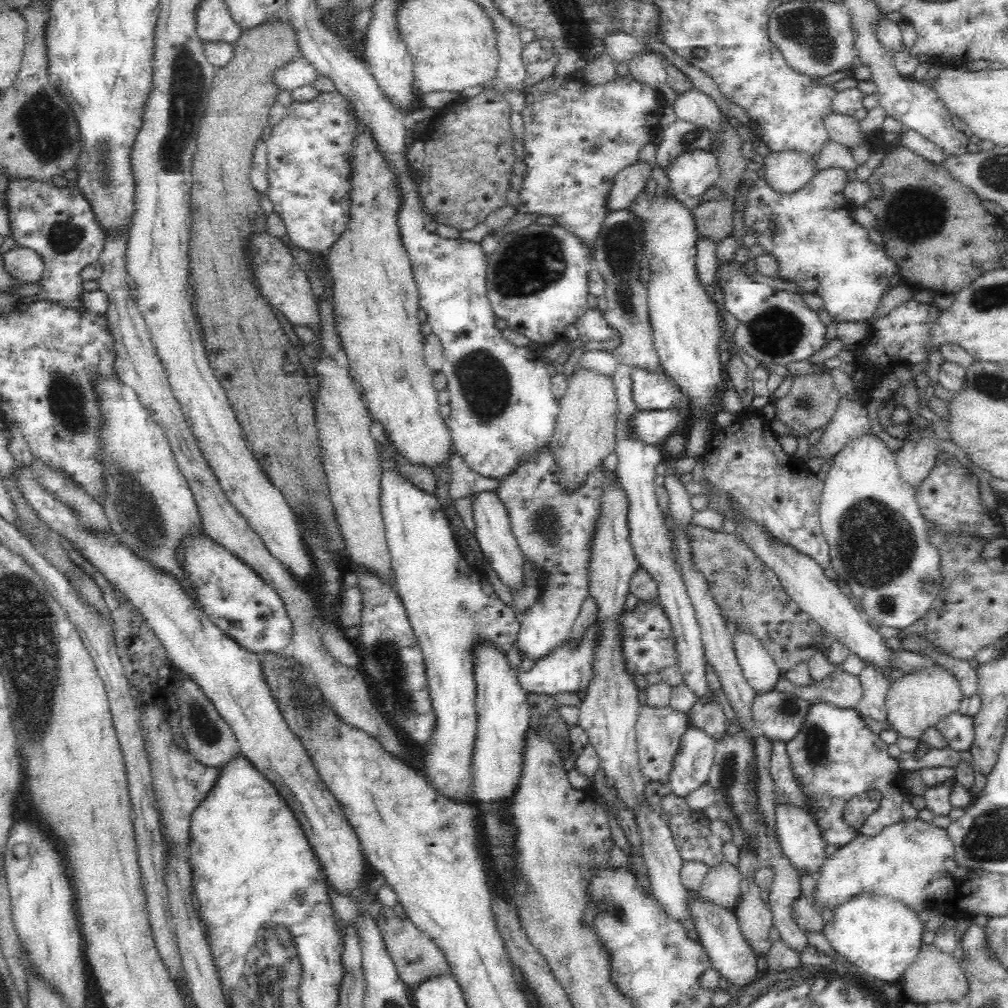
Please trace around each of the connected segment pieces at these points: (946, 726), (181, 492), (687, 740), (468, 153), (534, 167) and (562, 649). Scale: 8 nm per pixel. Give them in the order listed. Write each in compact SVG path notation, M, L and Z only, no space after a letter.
M959 711L944 717L935 726L940 734L948 740L948 747L960 752L972 749L975 737L975 720Z
M100 379L95 389L104 415L99 432L105 470L103 509L112 525L111 531L136 556L149 560L156 568L171 572L194 597L186 573L176 559L176 552L182 538L203 532L203 528L196 513L196 501L188 481L176 465L164 429L152 420L131 386L116 379Z
M692 726L682 734L669 779L669 786L675 796L685 798L708 783L716 741L705 730Z
M486 88L474 97L465 97L452 102L446 116L440 118L430 138L426 140L422 170L424 176L418 181L419 199L426 218L438 224L453 226L459 231L470 230L479 224L485 224L487 216L497 208L507 204L507 194L511 189L512 166L516 162L514 155L514 132L510 125L510 104L504 95Z
M629 75L627 78L617 77L615 80L608 82L603 85L589 85L581 84L580 82L572 81L562 84L553 83L554 77L551 79L544 79L541 82L536 83L537 85L542 84L544 89L538 91L528 88L528 92L525 92L525 108L521 113L524 124L524 140L523 145L525 148L525 164L527 168L526 175L523 176L522 188L519 192L517 212L528 213L528 214L542 214L544 216L554 216L556 224L564 227L568 232L578 236L580 240L584 241L586 246L589 246L590 252L594 252L594 240L596 240L596 234L600 232L600 226L606 216L608 216L608 209L606 209L606 196L612 188L612 182L615 176L627 166L637 162L638 150L642 148L648 142L654 140L657 136L659 128L659 120L663 114L663 106L660 104L657 96L658 91L648 87L648 85L640 84L636 79Z
M594 622L588 626L588 630L580 636L580 640L569 642L567 639L560 646L554 648L550 654L542 656L535 661L531 670L519 673L520 686L527 693L555 695L561 692L578 693L587 691L590 681L594 676L594 659L597 647L597 636L601 629L601 622Z

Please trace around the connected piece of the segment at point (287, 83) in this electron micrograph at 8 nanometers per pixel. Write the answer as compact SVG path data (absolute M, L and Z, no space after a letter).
M303 57L288 62L280 70L276 70L273 81L281 90L294 90L300 86L311 85L320 73Z

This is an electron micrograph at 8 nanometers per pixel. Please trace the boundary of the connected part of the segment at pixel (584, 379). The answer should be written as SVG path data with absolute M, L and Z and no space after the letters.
M576 368L567 378L567 389L559 400L558 422L549 444L561 470L560 481L568 490L578 488L586 474L615 451L617 416L618 397L613 376Z

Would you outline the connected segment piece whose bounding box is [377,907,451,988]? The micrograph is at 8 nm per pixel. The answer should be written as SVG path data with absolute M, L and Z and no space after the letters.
M382 907L377 925L382 933L387 951L394 961L400 978L408 986L407 988L415 988L430 976L451 974L446 957L436 947L432 937L428 936L428 933L420 931L408 917L398 918L392 907Z

